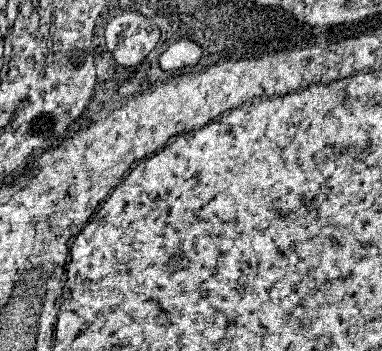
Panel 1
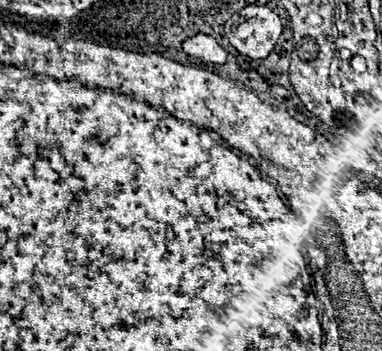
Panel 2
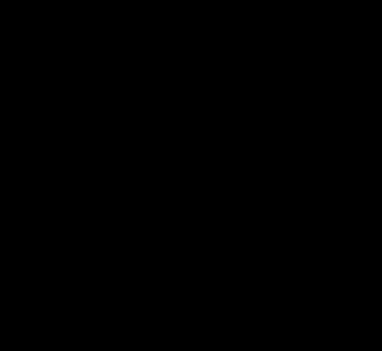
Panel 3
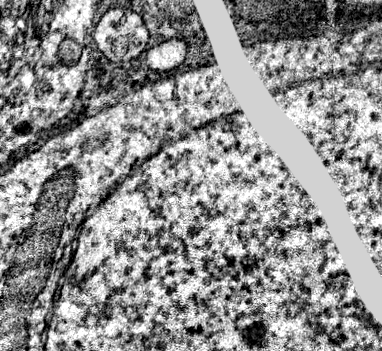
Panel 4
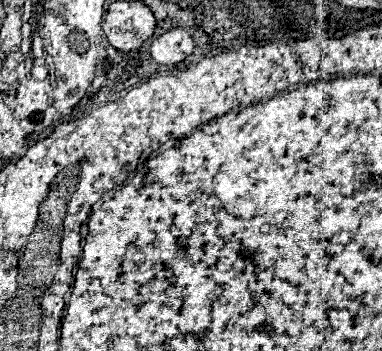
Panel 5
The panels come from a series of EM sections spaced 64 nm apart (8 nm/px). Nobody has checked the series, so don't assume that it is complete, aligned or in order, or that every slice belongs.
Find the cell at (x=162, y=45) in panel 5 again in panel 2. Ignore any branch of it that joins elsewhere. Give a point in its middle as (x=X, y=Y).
(x=201, y=46)

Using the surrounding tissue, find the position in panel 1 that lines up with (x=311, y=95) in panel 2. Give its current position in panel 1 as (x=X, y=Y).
(x=74, y=100)

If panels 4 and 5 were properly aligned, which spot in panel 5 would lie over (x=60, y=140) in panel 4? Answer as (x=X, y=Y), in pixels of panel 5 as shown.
(x=73, y=131)

